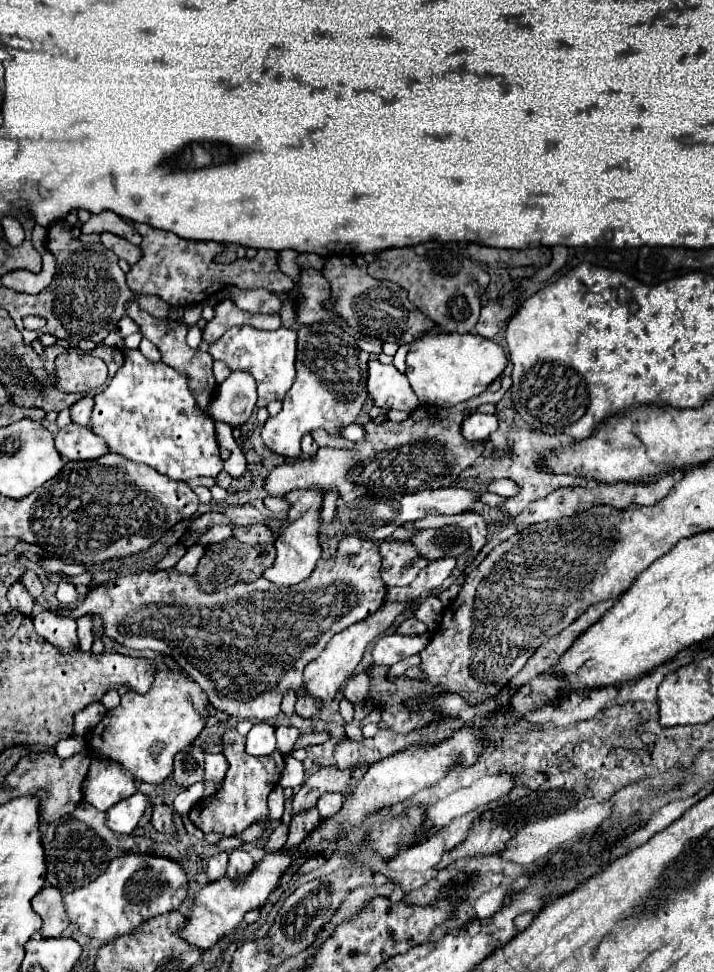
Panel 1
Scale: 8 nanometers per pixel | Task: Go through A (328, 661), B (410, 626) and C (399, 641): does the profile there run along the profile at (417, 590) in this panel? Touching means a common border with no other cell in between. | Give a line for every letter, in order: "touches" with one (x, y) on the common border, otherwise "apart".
A: touches (401, 600)
B: apart
C: apart

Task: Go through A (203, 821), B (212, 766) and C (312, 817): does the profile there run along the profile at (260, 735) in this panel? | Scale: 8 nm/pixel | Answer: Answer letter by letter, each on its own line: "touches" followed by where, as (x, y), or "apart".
A: touches (259, 755)
B: apart
C: apart

